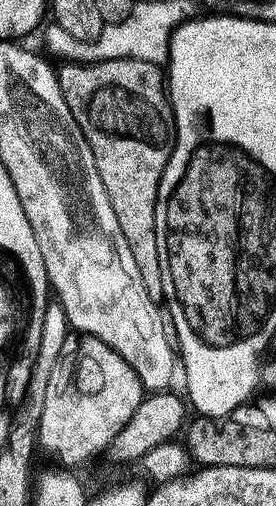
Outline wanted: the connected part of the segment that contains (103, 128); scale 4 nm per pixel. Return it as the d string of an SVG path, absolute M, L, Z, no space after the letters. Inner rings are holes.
M114 59L104 63L64 62L57 74L67 108L73 113L85 141L89 141L89 149L93 149L93 159L97 161L94 174L101 184L106 202L113 213L117 213L117 221L121 221L121 233L125 233L133 261L137 261L137 269L141 269L141 281L145 281L148 295L162 296L161 257L157 249L155 214L159 186L163 184L163 174L169 165L173 146L173 116L164 72L157 63L146 63L140 59Z

